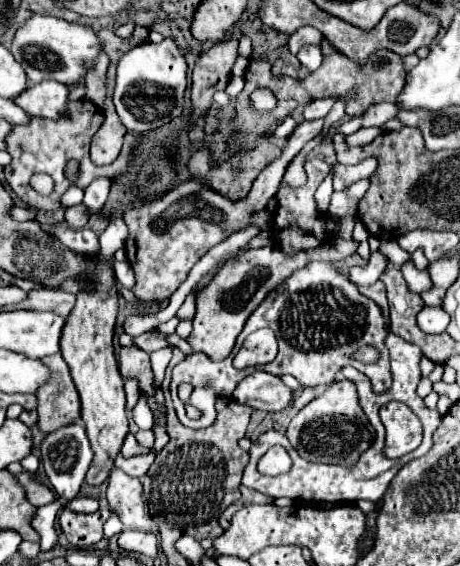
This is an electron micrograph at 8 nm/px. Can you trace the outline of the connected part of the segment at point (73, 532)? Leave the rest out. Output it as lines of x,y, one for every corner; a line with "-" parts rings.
101,507
99,511
95,511
91,515
63,509
59,523
71,545
91,547
103,539
103,523
109,519
109,515
111,515
111,511
107,507

